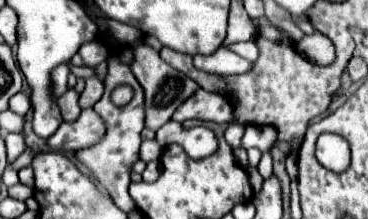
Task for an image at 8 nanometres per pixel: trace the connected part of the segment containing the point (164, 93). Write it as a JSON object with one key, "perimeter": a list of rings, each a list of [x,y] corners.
{"perimeter":[[[141,44],[135,48],[135,60],[131,64],[131,70],[145,90],[145,126],[147,128],[161,128],[167,120],[171,120],[177,106],[181,106],[187,98],[191,98],[199,90],[197,82],[193,82],[191,78],[187,78],[185,74],[177,72],[167,62],[163,62],[159,52],[149,48],[147,44]]]}

